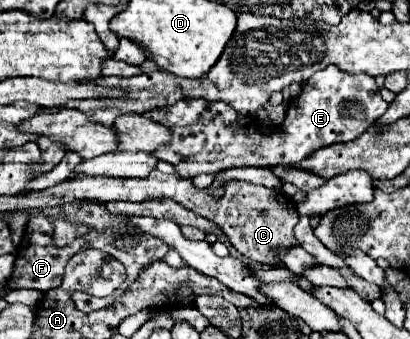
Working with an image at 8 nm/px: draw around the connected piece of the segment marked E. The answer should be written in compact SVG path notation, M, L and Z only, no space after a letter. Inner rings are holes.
M334 65L312 75L302 93L290 101L286 119L264 135L261 126L251 116L236 113L230 105L216 101L206 103L200 99L182 99L174 105L156 107L146 117L172 127L174 137L168 147L156 149L156 157L176 165L182 177L196 177L198 173L218 173L230 167L264 167L264 165L294 165L310 157L324 145L352 141L360 137L372 123L376 123L388 103L382 99L374 77L364 73L344 73Z

